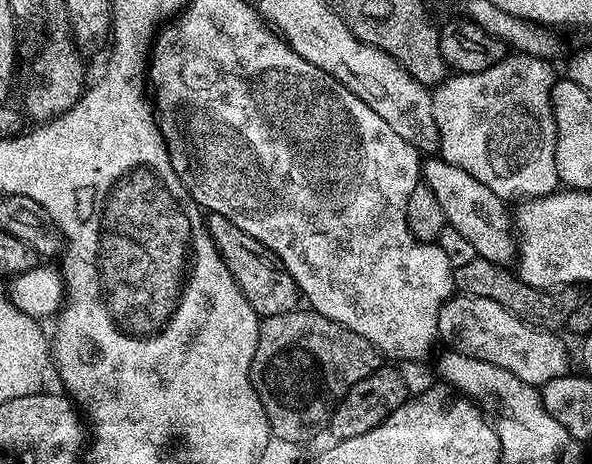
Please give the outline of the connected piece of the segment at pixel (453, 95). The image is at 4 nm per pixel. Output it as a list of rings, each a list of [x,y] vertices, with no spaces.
[[[506,53],[495,65],[474,74],[454,73],[432,91],[435,124],[439,128],[440,157],[455,168],[463,168],[479,184],[487,184],[503,200],[542,198],[558,189],[555,168],[557,129],[553,115],[555,73],[548,61],[530,54]]]

